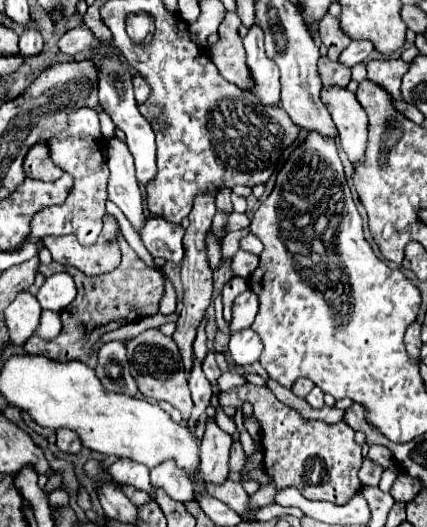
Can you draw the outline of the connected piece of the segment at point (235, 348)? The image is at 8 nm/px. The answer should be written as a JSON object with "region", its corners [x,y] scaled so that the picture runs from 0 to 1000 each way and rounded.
{"region":[[[574,624],[574,628],[560,628],[560,632],[541,636],[536,662],[541,662],[541,677],[560,693],[588,693],[588,689],[607,685],[616,655],[611,655],[611,643],[597,628]]]}

